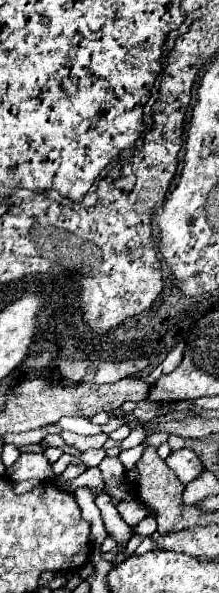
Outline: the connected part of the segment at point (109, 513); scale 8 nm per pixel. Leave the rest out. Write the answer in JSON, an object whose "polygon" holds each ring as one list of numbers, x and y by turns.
{"polygon":[[101,492,95,496,95,504,97,508,101,510,101,516,103,516,103,522,105,522,105,528,109,532,109,536,117,542,117,546,123,546,119,552,117,552,117,560,113,562,113,566,117,566,121,560,125,560,125,550,127,550,127,542,131,540,133,536,133,530,123,522,123,518,119,516,117,508,109,502,111,498]]}

